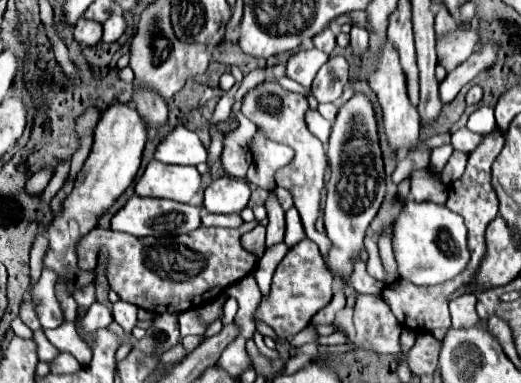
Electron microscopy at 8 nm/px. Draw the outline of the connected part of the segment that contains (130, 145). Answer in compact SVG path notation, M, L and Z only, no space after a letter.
M116 103L102 113L94 129L92 151L74 179L72 193L62 201L62 211L56 213L56 217L48 227L50 245L42 259L42 267L52 269L58 275L58 279L66 283L70 295L94 283L94 271L84 271L78 267L76 247L80 239L98 225L100 217L116 203L116 199L132 185L140 167L144 145L146 145L146 127L142 127L142 119L138 119L138 111L132 105Z

